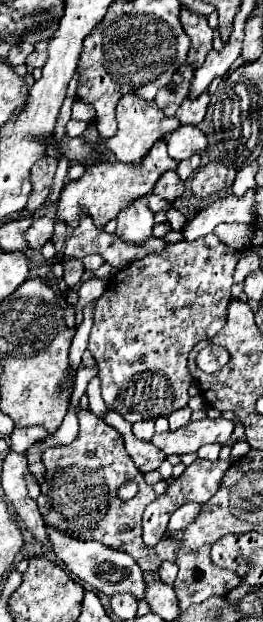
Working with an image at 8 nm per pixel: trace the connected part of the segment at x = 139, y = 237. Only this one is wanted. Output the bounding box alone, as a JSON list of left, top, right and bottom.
[116,198,154,246]

